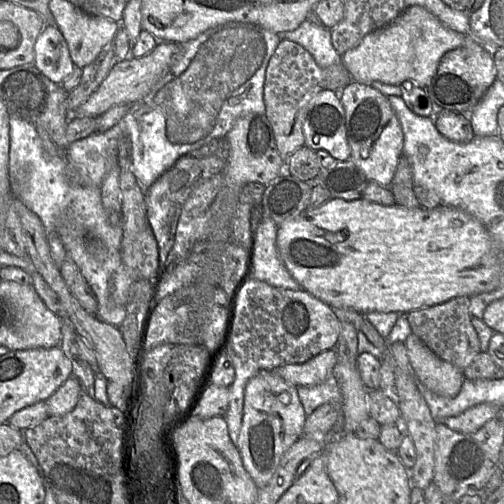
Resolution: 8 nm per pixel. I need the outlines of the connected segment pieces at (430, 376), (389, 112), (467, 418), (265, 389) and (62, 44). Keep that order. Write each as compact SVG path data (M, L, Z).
M414 333L404 344L418 381L436 395L455 397L464 381L463 371L438 357Z
M352 82L340 92L340 100L345 110L350 160L370 182L390 187L403 156L404 134L387 96L371 85Z
M481 403L458 416L446 418L442 423L455 432L474 433L491 420L500 408L492 403Z
M260 370L247 382L237 449L258 489L270 481L283 454L302 436L306 418L297 387L274 370Z
M47 24L38 36L34 65L56 84L62 84L74 71L67 41L57 25Z

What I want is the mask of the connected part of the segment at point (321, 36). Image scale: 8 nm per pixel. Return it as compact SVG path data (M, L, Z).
M305 20L293 31L284 32L281 38L291 40L304 47L320 67L328 67L341 61L332 45L330 29Z

